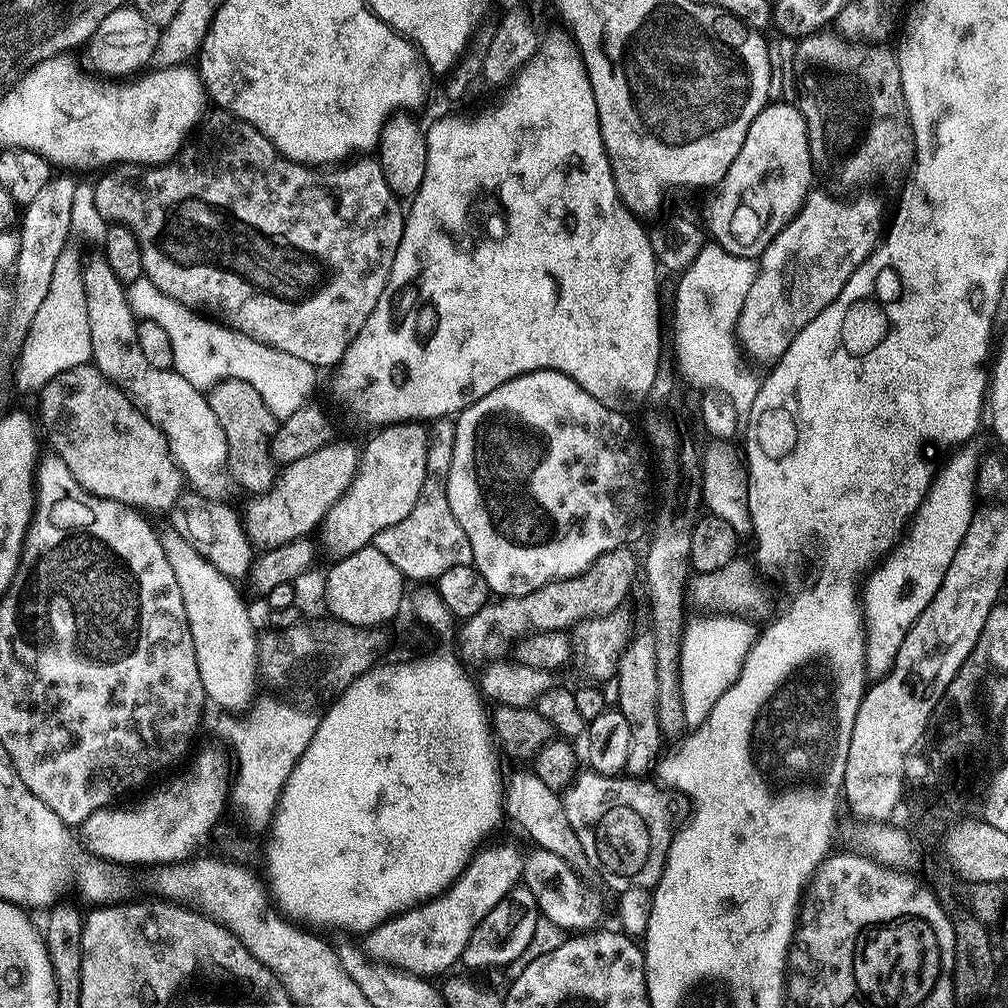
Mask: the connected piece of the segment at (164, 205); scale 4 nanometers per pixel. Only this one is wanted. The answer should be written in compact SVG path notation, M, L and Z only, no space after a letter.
M216 110L213 113L213 116L211 113L203 121L199 129L200 137L193 144L192 141L185 143L180 149L178 162L155 166L121 164L109 167L101 175L105 176L92 184L94 204L98 208L98 213L107 222L129 228L134 238L138 238L138 246L142 250L144 276L150 282L154 282L154 286L158 286L162 294L182 302L187 308L215 318L235 332L246 334L286 354L294 354L294 358L302 362L310 362L318 370L328 367L331 369L340 363L350 342L354 342L358 330L366 326L366 318L370 318L374 306L378 306L378 298L382 298L382 290L386 290L386 282L394 266L394 254L398 254L398 242L402 242L405 209L398 197L390 190L390 186L386 186L386 178L380 169L379 159L356 158L331 170L295 164L292 160L281 156L279 150L257 128L250 126L245 120L231 116L229 112L223 110Z

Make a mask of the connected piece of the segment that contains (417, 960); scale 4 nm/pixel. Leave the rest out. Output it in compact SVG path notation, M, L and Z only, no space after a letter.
M508 844L488 847L481 847L468 863L468 869L442 895L392 917L367 933L362 943L367 959L425 978L436 978L455 960L457 963L463 957L466 942L470 942L470 934L474 934L478 922L482 922L482 918L486 918L486 914L490 914L490 910L494 910L494 906L498 906L498 902L502 902L510 889L517 887L522 880L524 863L521 853L516 853Z

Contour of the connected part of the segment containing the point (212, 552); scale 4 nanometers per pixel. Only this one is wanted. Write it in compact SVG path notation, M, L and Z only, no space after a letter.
M185 491L176 501L172 514L171 527L178 534L182 534L182 538L186 538L186 542L190 542L190 546L194 546L194 550L198 550L202 558L206 558L206 562L210 562L222 575L233 582L243 581L247 577L254 559L254 547L245 534L239 511L235 512L228 504L219 504L216 500L207 500L204 496L195 496L194 493Z

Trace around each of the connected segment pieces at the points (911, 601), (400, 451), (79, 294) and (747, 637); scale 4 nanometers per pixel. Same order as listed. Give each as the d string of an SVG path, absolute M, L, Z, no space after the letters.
M957 447L939 465L924 501L906 531L895 541L891 551L867 573L868 581L865 584L863 581L862 615L866 625L866 672L869 677L887 676L892 669L902 638L906 638L910 626L914 626L922 610L930 606L934 594L938 594L942 578L946 578L946 570L950 570L954 550L958 550L962 538L966 538L966 530L974 515L972 494L977 491L976 472L982 452L964 447Z
M423 423L389 424L379 429L368 440L368 445L359 453L359 464L348 489L330 506L318 528L320 540L332 558L349 556L354 550L369 547L376 535L386 526L394 526L394 522L402 522L410 510L414 510L414 502L418 502L418 494L422 494L422 486L426 478L426 450L428 449L428 428Z
M65 250L54 266L49 293L34 315L31 335L26 338L23 355L14 372L14 384L24 392L35 393L45 388L56 376L91 360L92 331L86 308L82 259L78 253Z
M708 614L700 619L704 620L689 619L681 638L681 698L685 706L685 722L692 730L706 722L710 710L714 710L714 702L718 702L718 698L722 698L740 677L758 635L758 628L748 618Z

